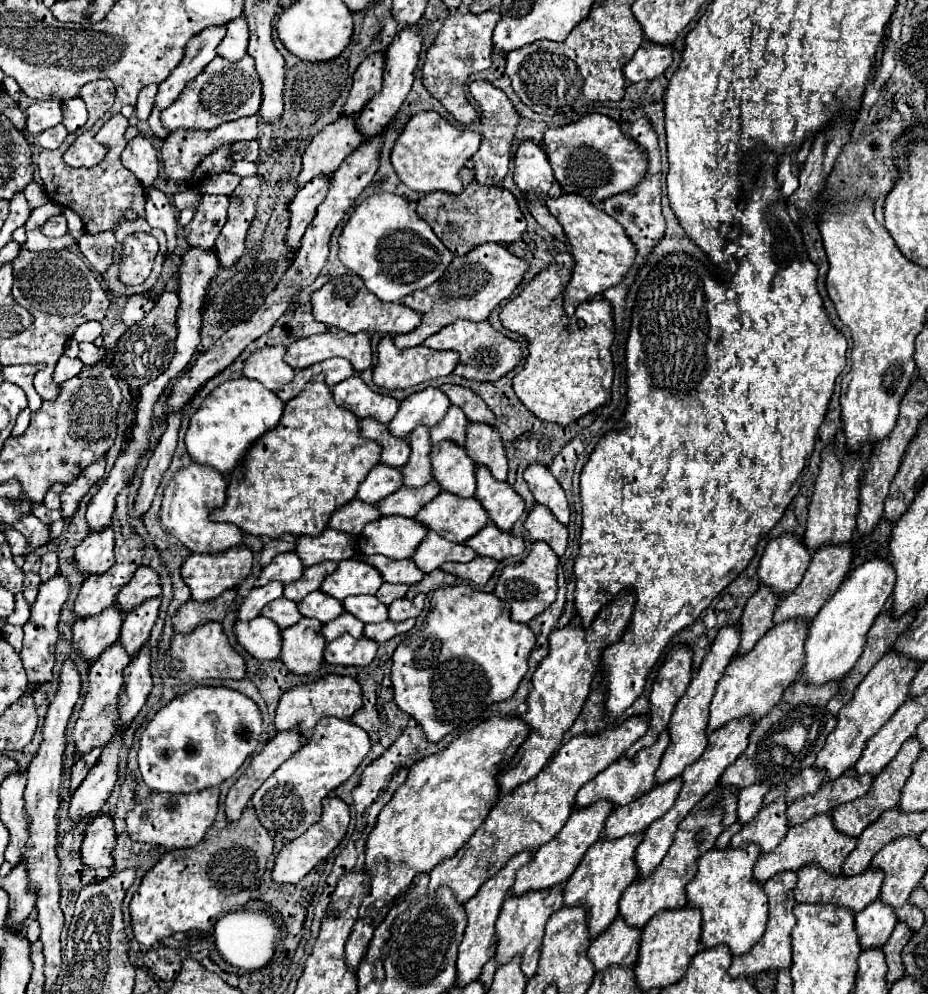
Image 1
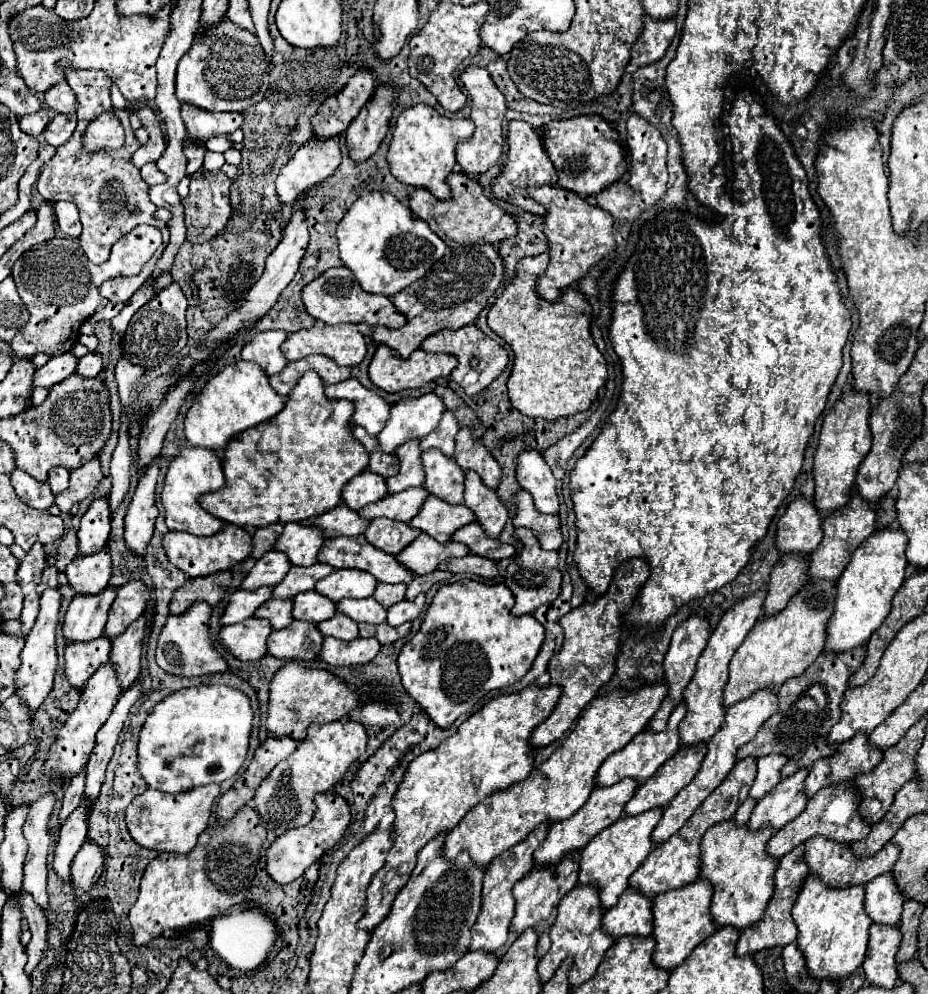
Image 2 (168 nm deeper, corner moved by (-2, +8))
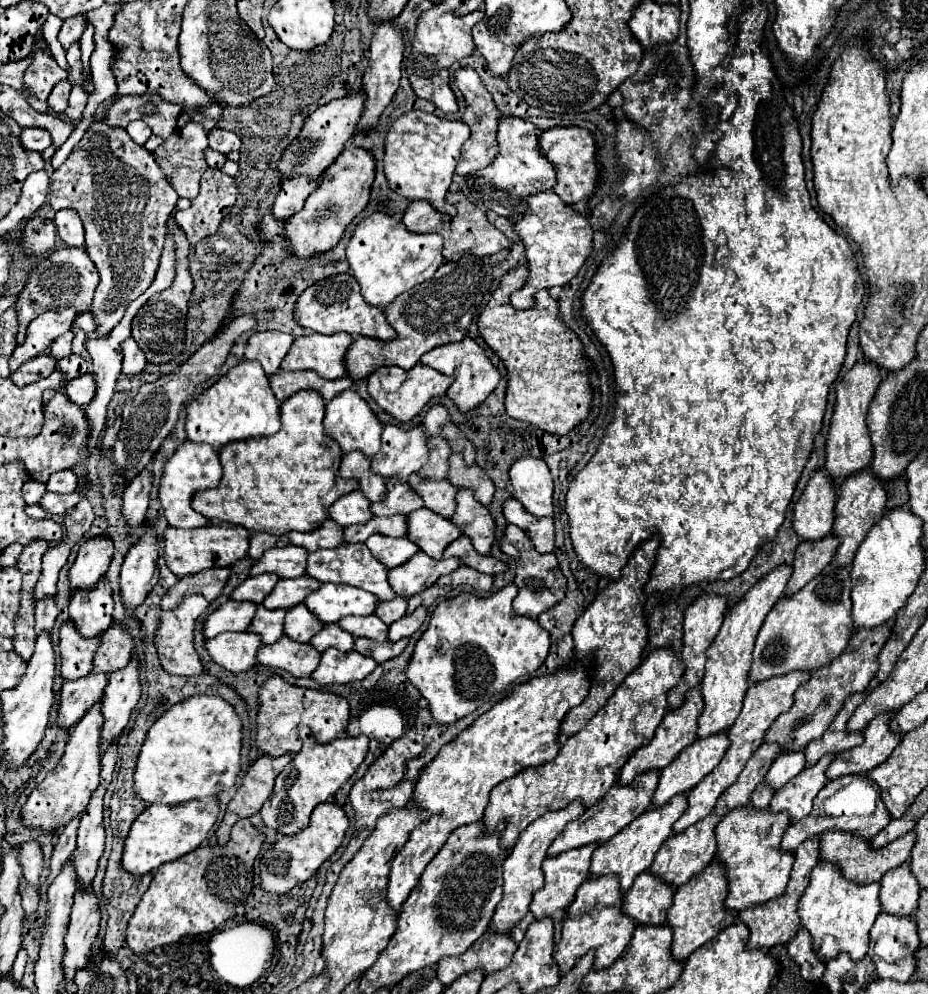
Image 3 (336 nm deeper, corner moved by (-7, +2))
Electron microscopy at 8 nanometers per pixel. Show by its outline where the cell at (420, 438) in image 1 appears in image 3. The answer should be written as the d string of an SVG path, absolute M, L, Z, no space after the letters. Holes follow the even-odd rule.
M397 481L383 501L371 505L371 511L373 515L393 515L393 513L411 513L417 511L419 507L423 507L423 501L419 501L419 497L415 497L415 493L407 489L407 483Z

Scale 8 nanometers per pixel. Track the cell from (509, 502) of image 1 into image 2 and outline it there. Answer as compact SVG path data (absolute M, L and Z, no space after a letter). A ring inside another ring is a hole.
M466 471L464 505L476 515L476 521L482 525L486 537L496 539L500 535L508 519L508 509L498 499L496 491L482 487L482 481L474 475L474 471Z

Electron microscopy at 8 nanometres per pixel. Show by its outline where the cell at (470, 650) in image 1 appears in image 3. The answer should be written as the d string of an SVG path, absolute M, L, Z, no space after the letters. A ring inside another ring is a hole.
M509 583L501 591L489 597L475 597L473 593L463 591L457 597L441 601L435 607L427 631L417 641L415 655L411 655L411 661L407 665L407 679L427 699L433 719L439 725L449 725L463 719L465 715L473 713L477 707L485 705L495 693L507 689L519 677L529 675L543 665L549 653L551 637L535 619L521 617L513 611L511 603L515 595L517 595L517 587Z

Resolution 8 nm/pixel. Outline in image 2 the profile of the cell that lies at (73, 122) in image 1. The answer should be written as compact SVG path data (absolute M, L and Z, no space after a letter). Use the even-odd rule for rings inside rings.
M66 81L50 87L50 91L44 93L44 101L50 109L54 109L58 113L74 113L76 105L78 105L74 99L74 91L70 91L70 85Z

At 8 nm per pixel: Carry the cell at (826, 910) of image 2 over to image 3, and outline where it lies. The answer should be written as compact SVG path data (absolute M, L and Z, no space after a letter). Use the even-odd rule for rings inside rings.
M817 863L811 873L811 883L799 899L797 913L801 925L813 937L813 951L819 961L827 963L839 953L847 953L853 961L861 961L869 949L869 929L881 913L879 883L857 885L843 879L833 863Z

